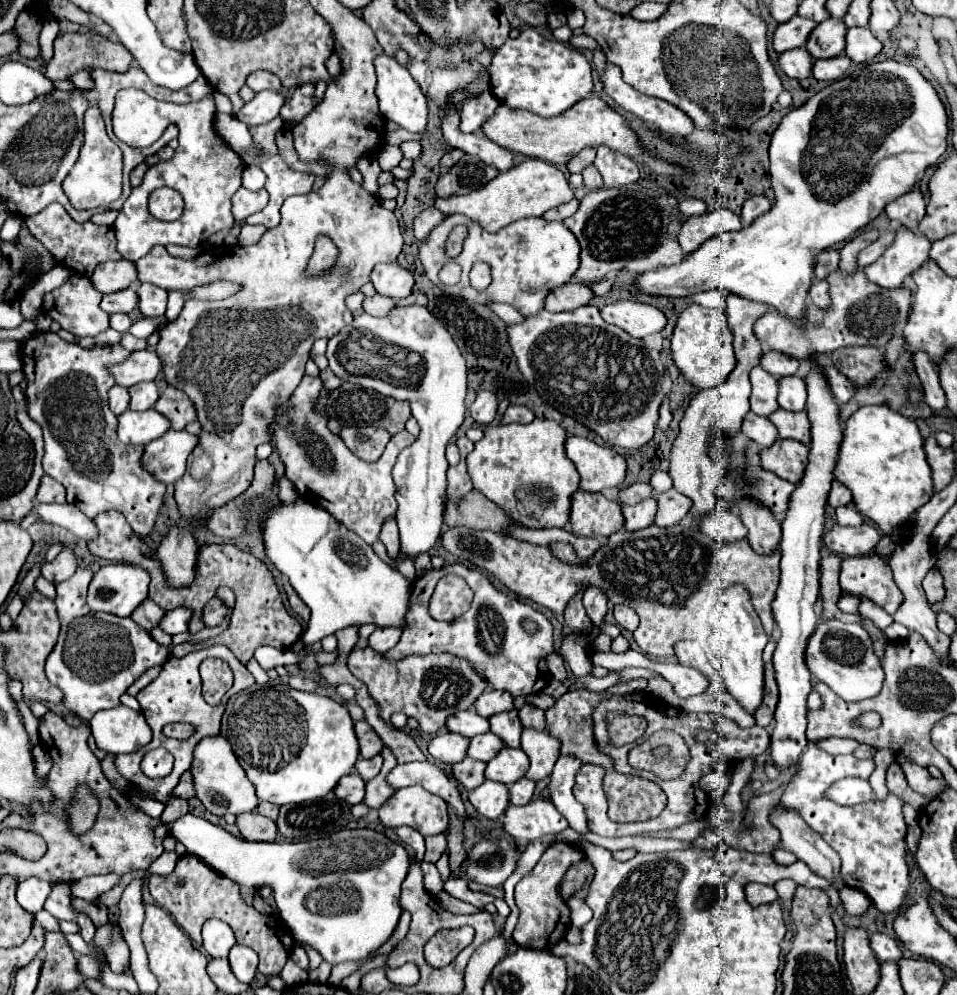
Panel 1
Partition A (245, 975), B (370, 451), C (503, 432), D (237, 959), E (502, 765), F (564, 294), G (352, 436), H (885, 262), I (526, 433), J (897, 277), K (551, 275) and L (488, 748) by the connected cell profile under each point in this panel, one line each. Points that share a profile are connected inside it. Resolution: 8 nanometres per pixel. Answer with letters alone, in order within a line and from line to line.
A D
B G
C I
E
F
H J
K
L

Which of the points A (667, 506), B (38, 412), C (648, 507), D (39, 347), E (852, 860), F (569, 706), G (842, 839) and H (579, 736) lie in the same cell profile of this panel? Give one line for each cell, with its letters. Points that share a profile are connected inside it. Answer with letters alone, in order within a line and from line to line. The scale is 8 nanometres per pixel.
A
B D
C
E G
F H

